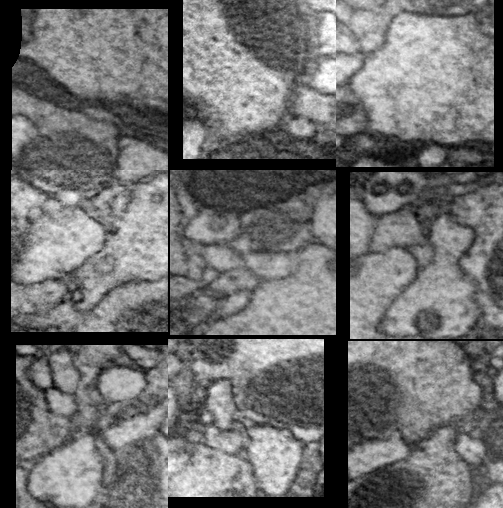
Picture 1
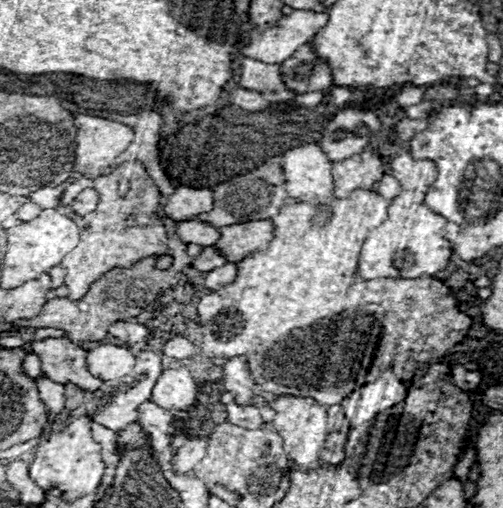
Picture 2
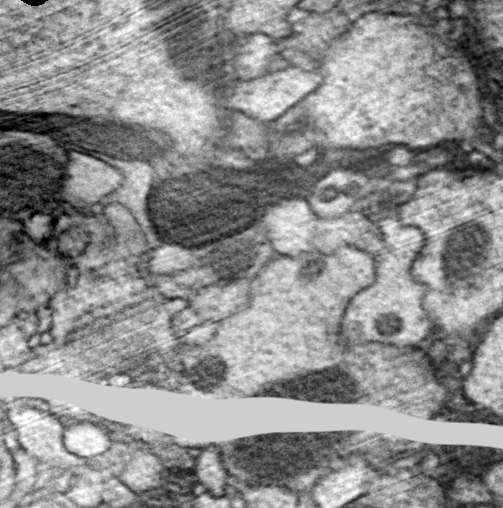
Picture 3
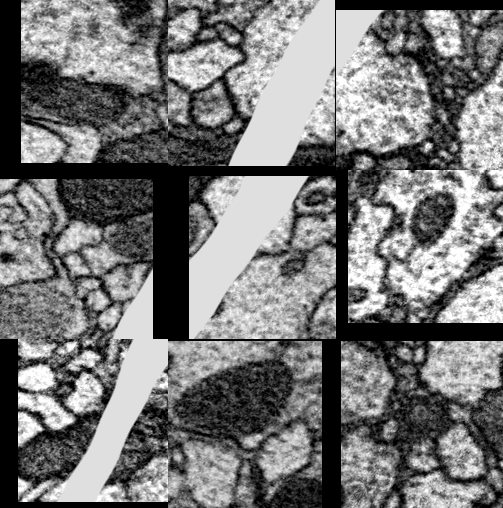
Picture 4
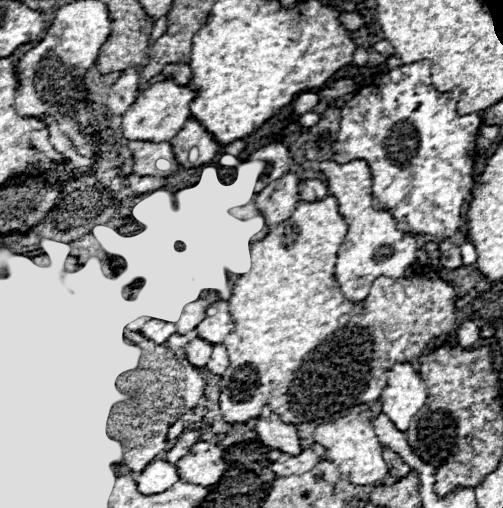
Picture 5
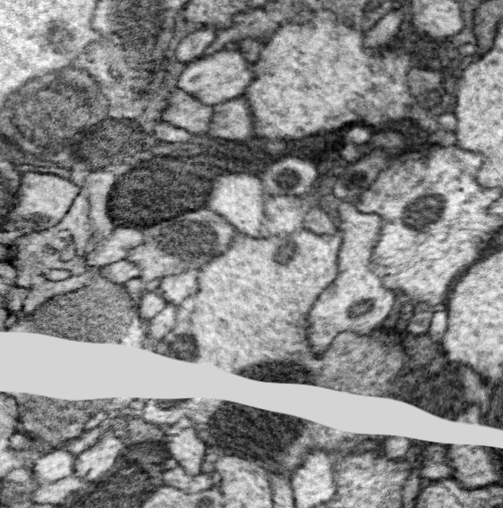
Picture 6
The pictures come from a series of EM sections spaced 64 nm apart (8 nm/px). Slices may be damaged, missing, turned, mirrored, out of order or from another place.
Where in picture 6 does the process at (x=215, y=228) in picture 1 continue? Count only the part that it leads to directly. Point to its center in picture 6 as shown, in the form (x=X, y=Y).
(x=113, y=248)

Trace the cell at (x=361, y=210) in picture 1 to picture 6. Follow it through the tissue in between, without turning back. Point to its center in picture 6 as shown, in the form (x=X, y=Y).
(x=238, y=198)

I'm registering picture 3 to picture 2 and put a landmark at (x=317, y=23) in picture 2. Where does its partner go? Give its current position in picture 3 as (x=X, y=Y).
(x=315, y=79)

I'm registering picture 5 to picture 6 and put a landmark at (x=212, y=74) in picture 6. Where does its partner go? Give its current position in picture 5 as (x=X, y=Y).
(x=152, y=114)

